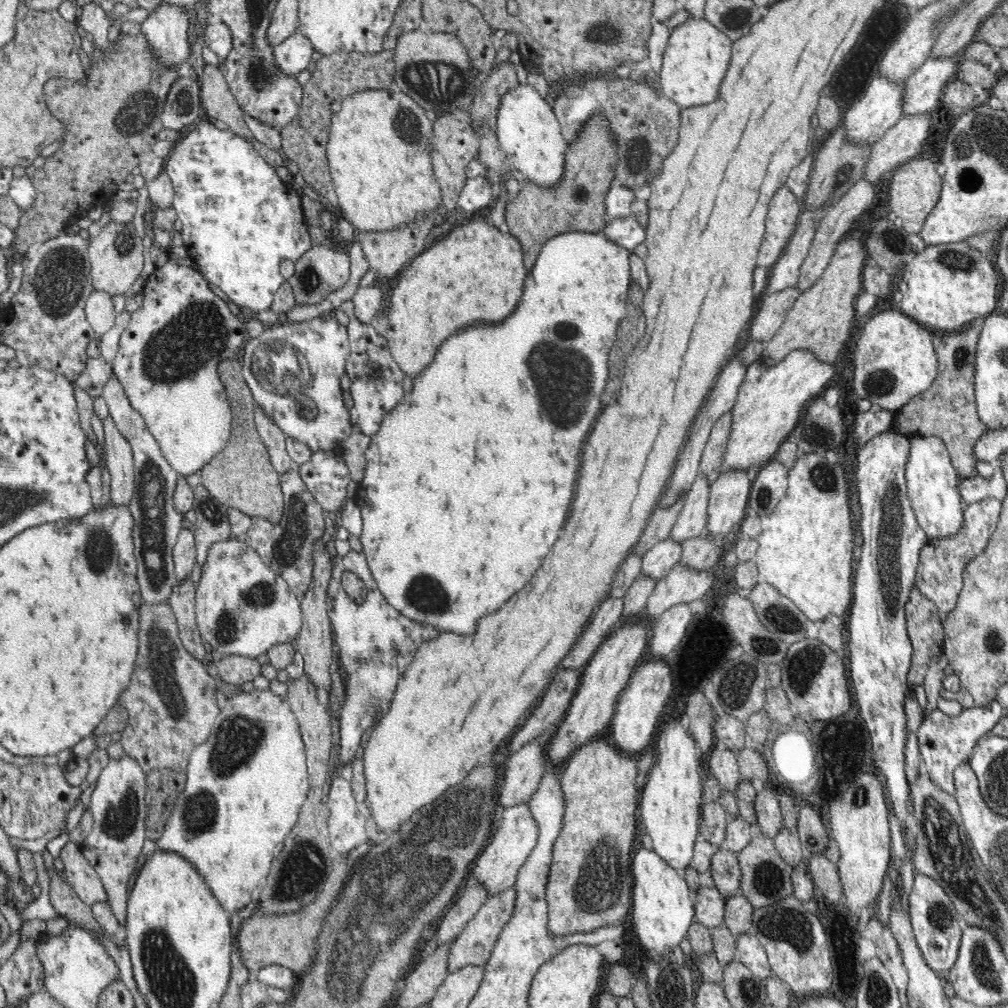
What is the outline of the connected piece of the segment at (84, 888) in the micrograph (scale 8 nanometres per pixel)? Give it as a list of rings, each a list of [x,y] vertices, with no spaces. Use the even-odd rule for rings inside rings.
[[[69,842],[61,850],[59,857],[64,866],[61,875],[84,904],[90,907],[94,902],[108,902],[106,889],[88,859],[82,854],[80,846]]]

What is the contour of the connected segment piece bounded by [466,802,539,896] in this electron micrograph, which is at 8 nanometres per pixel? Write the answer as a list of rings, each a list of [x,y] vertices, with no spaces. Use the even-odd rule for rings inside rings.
[[[526,802],[499,810],[495,828],[490,832],[489,844],[482,848],[478,858],[470,864],[471,868],[468,869],[466,882],[474,878],[487,888],[490,896],[511,888],[517,880],[520,866],[526,864],[526,860],[537,846],[538,828]]]

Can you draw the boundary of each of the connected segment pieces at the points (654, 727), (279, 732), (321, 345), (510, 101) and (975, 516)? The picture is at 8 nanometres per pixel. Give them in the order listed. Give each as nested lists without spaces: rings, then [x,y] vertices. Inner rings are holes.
[[[651,659],[633,672],[628,686],[616,702],[614,716],[610,720],[610,738],[620,751],[633,754],[650,746],[654,736],[664,722],[666,710],[672,698],[672,669],[664,659]]]
[[[254,688],[254,690],[247,693],[239,692],[228,699],[227,703],[219,710],[206,742],[203,742],[200,746],[196,746],[192,750],[190,764],[188,764],[186,786],[182,790],[182,796],[178,796],[175,800],[176,804],[172,808],[172,816],[166,822],[162,837],[158,840],[158,849],[183,856],[202,875],[202,879],[206,881],[210,893],[216,897],[216,900],[219,900],[225,911],[230,916],[234,916],[234,912],[242,910],[244,906],[248,906],[252,902],[252,898],[255,897],[260,886],[271,872],[271,866],[274,860],[274,848],[286,841],[286,838],[298,823],[301,808],[309,796],[310,781],[307,772],[305,746],[301,732],[299,731],[297,718],[288,705],[288,702],[275,693],[272,693],[270,689],[258,690]]]
[[[334,317],[328,320],[316,318],[300,321],[299,323],[285,322],[279,326],[267,326],[260,336],[246,342],[246,348],[243,353],[244,356],[240,359],[243,378],[251,390],[253,400],[262,407],[262,411],[271,418],[271,421],[282,430],[285,436],[303,442],[313,453],[324,452],[331,456],[331,451],[338,448],[342,440],[345,440],[346,436],[350,436],[350,432],[352,432],[351,413],[346,408],[346,404],[344,404],[343,390],[340,386],[340,378],[344,376],[347,359],[350,357],[350,342],[347,327],[340,325]]]
[[[527,82],[506,89],[500,98],[496,116],[498,140],[513,167],[538,186],[550,188],[560,184],[564,172],[564,154],[568,148],[567,140],[562,135],[552,107],[540,97],[536,89]]]
[[[988,496],[984,500],[979,500],[972,504],[965,504],[964,518],[962,518],[964,519],[964,524],[956,534],[946,536],[946,538],[929,540],[926,546],[922,546],[920,556],[918,556],[915,587],[928,600],[934,602],[941,616],[942,625],[944,625],[946,616],[952,610],[955,610],[958,594],[960,594],[962,586],[964,586],[964,579],[962,579],[964,575],[962,574],[966,570],[966,564],[976,554],[982,554],[982,550],[986,548],[990,536],[994,534],[998,520],[1000,520],[1000,512],[1002,512],[1002,505],[993,496]]]

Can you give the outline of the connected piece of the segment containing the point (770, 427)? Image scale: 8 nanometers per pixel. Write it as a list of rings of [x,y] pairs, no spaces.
[[[808,350],[790,352],[784,360],[768,368],[761,360],[752,362],[740,384],[737,402],[729,413],[732,415],[732,430],[721,474],[730,470],[758,469],[772,459],[778,446],[790,438],[807,407],[831,386],[836,365],[819,360]]]

